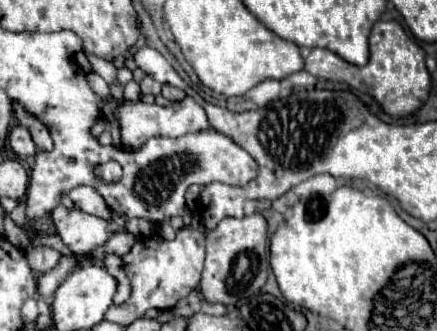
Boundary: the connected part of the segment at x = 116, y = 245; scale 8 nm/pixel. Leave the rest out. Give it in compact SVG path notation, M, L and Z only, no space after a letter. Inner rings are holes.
M121 230L121 232L117 232L103 248L97 248L95 252L93 252L93 256L97 258L97 260L101 260L103 256L107 256L107 254L117 254L117 256L121 256L123 252L127 252L129 248L131 248L131 244L135 242L135 234L129 234L127 230Z

